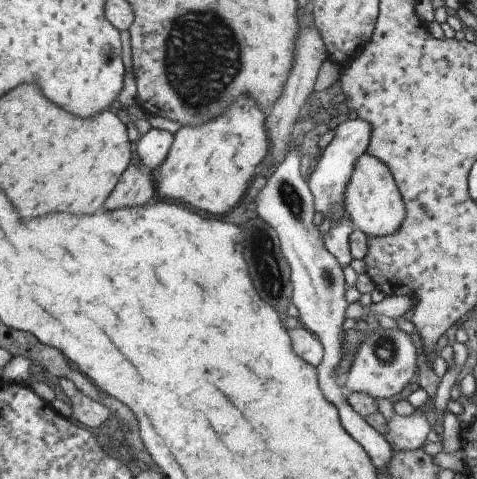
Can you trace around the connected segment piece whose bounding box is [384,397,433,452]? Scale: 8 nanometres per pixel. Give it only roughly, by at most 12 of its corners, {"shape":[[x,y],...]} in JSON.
{"shape":[[421,412],[394,413],[384,437],[393,451],[416,451],[426,444],[430,427]]}

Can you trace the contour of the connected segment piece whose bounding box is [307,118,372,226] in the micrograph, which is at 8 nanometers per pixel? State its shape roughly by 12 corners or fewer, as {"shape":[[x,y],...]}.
{"shape":[[363,119],[336,126],[307,188],[330,226],[349,219],[343,189],[371,131]]}

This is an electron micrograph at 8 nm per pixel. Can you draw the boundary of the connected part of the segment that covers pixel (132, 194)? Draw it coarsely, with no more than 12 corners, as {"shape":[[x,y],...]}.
{"shape":[[123,171],[105,210],[145,207],[156,198],[151,171]]}

